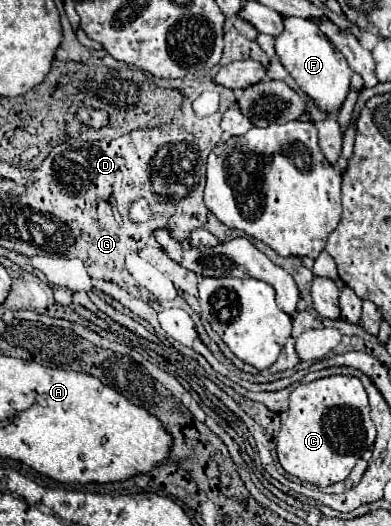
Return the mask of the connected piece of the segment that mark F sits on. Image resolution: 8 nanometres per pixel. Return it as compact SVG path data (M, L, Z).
M284 17L284 31L276 37L276 55L298 87L318 105L320 111L332 115L338 113L348 91L350 91L350 71L344 55L338 55L338 49L310 23L300 17Z

